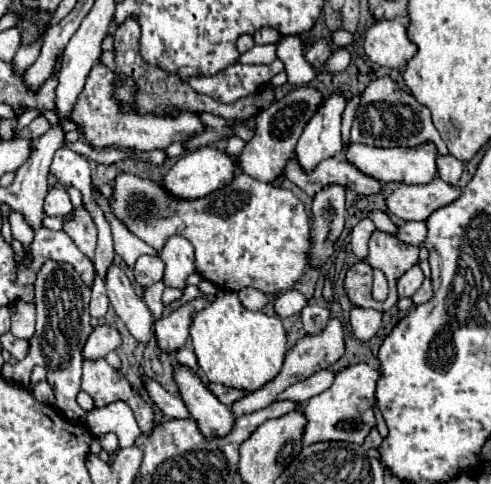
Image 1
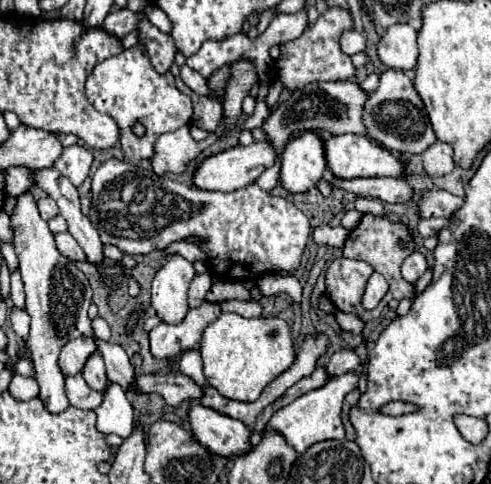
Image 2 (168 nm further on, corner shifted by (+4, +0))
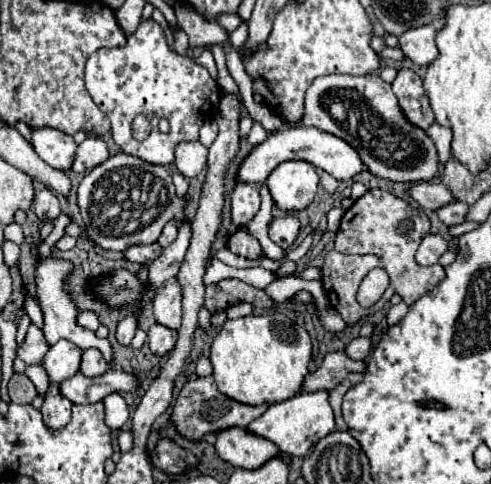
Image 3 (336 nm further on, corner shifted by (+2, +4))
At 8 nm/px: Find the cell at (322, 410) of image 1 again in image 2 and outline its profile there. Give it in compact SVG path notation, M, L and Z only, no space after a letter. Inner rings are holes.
M347 372L347 374L335 376L325 386L311 390L311 392L299 396L297 400L293 400L291 404L287 404L285 408L277 410L271 416L271 420L267 422L263 432L265 434L279 432L297 454L303 454L309 446L313 446L315 442L321 442L321 440L329 440L329 438L345 440L345 430L343 430L343 422L341 422L341 402L343 402L343 396L347 392L351 392L353 388L357 388L357 374Z

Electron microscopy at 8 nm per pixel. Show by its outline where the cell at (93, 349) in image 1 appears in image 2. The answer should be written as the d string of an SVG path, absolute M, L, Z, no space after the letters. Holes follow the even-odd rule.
M77 338L77 340L69 340L65 344L65 348L61 348L59 354L59 368L63 372L63 376L75 376L83 370L87 358L95 352L95 342L93 338Z

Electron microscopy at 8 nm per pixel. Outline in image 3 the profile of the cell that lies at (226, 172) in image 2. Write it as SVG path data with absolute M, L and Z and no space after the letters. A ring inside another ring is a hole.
M297 124L297 126L281 128L273 134L269 134L269 138L265 142L257 144L241 162L235 178L237 178L237 182L263 184L267 180L267 176L273 172L273 168L285 160L307 160L307 162L315 164L319 170L331 174L335 180L349 180L365 170L365 164L363 164L361 156L357 154L357 150L351 144L347 144L343 138L323 132L319 128L303 128L301 124Z

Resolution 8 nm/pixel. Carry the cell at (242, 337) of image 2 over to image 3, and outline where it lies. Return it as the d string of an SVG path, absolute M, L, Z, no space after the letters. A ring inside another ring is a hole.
M281 312L245 316L223 324L213 338L209 358L219 392L243 404L273 404L299 394L299 386L309 372L307 364L311 358L311 338L303 326L295 324Z

